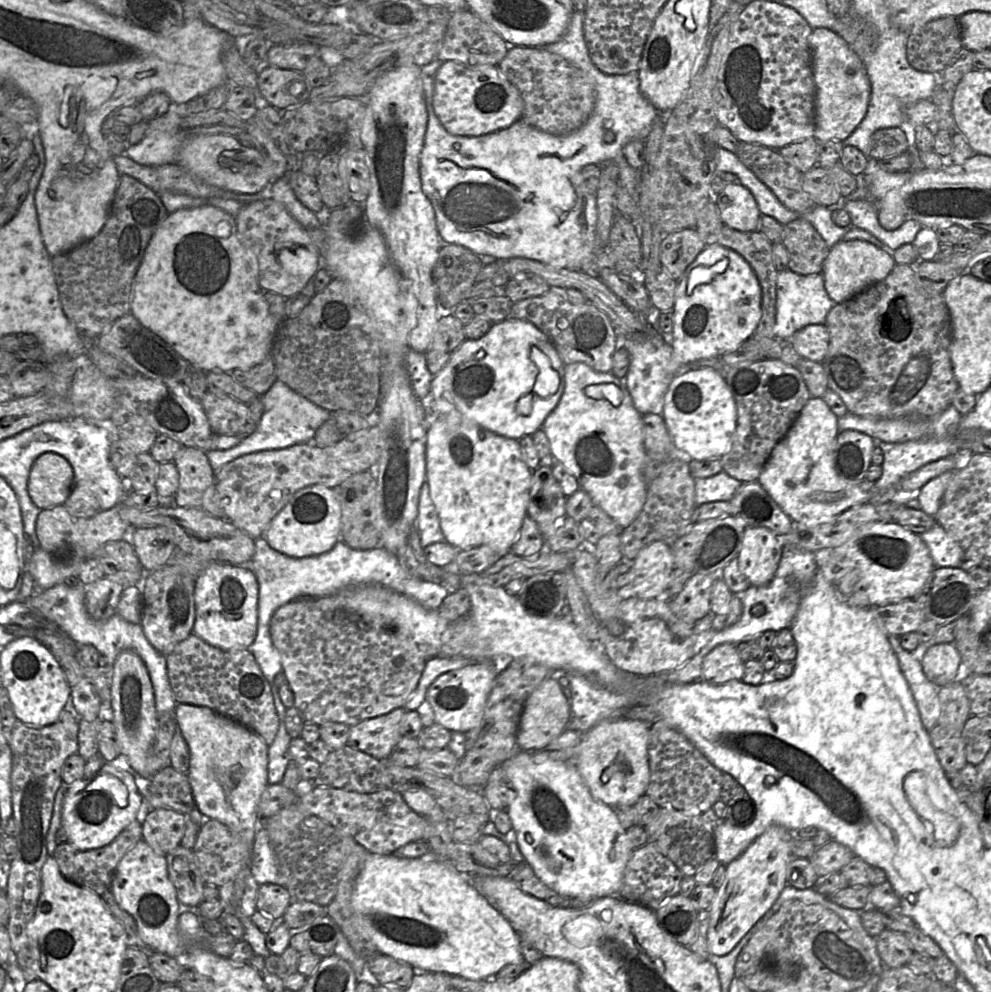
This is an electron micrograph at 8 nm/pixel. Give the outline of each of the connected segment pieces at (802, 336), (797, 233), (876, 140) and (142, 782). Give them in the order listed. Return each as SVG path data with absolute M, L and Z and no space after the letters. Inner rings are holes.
M810 324L791 338L792 345L801 358L822 363L828 353L830 333L826 324Z
M795 219L784 225L783 244L785 245L789 262L788 268L801 275L822 273L823 264L830 248L816 228L805 219Z
M900 127L881 128L872 135L869 158L888 159L907 151L908 147L907 136Z
M167 766L150 779L136 776L136 784L150 809L173 809L189 815L197 805L187 773Z

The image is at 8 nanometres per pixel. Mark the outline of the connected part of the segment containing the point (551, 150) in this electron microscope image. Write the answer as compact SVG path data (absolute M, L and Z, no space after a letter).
M575 10L565 34L558 41L543 47L577 66L596 92L595 107L587 122L565 135L543 132L521 119L505 129L482 136L451 135L440 123L432 104L435 77L442 61L434 59L421 67L428 122L420 157L420 175L423 191L434 208L438 232L445 244L460 245L478 256L491 256L498 260L527 258L552 267L598 276L596 194L584 186L583 168L588 164L613 161L623 154L628 142L645 140L665 114L661 114L641 93L637 72L608 75L594 65L584 36L584 15Z

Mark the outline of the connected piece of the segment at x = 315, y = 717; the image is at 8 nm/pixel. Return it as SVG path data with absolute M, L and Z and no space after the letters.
M334 595L318 598L297 598L280 606L272 615L269 624L271 639L281 657L282 671L284 672L287 685L293 692L294 707L296 707L305 721L322 725L326 722L339 722L349 726L358 724L366 719L377 717L390 711L403 707L409 696L417 687L427 658L418 651L414 642L392 630L391 628L375 628L360 618L345 615L342 608L338 608Z

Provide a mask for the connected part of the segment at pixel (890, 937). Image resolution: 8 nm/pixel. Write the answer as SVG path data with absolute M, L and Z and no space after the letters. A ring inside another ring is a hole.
M885 929L876 940L878 953L885 967L898 968L908 964L913 950L904 934Z

